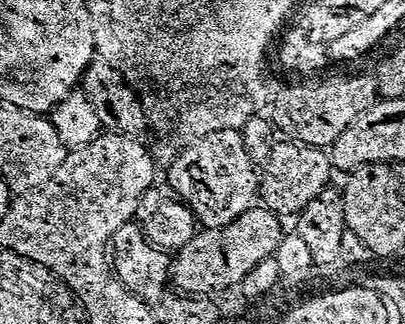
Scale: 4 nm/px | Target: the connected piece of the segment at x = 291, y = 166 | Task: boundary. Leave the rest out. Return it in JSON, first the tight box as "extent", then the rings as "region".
{"extent":[259,142,335,218],"region":[[[296,142],[273,144],[270,157],[265,160],[259,172],[259,200],[270,212],[282,218],[292,217],[303,211],[307,202],[314,200],[330,187],[329,179],[335,176],[330,153],[324,148],[307,146]]]}

